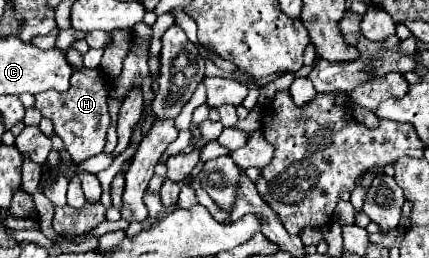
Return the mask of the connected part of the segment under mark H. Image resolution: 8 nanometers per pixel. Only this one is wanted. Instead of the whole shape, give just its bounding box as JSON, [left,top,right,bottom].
[35,67,111,163]

